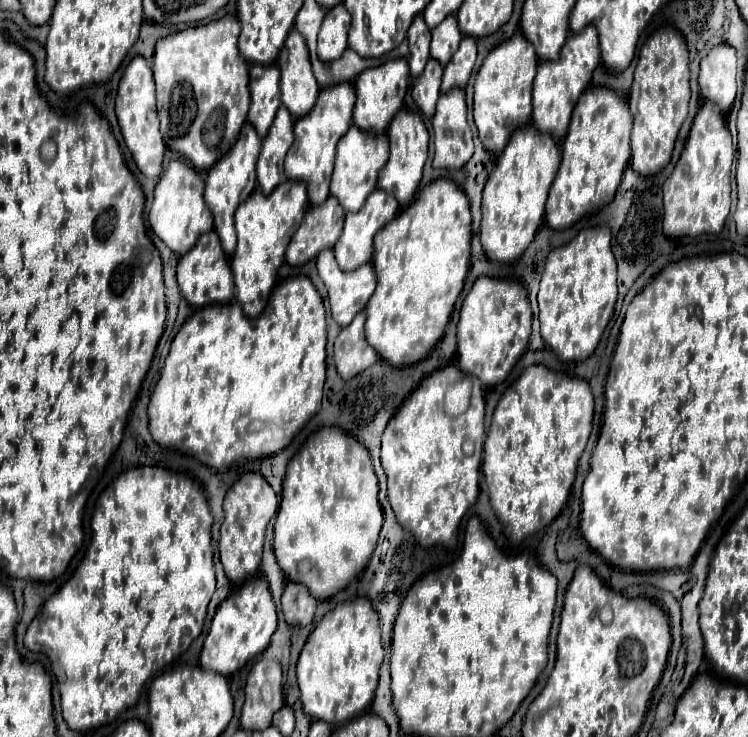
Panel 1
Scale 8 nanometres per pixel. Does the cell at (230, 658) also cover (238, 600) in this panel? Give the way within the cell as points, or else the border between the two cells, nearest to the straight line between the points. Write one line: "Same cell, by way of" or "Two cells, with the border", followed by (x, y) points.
Same cell, by way of (236, 634), (233, 618), (230, 602)

